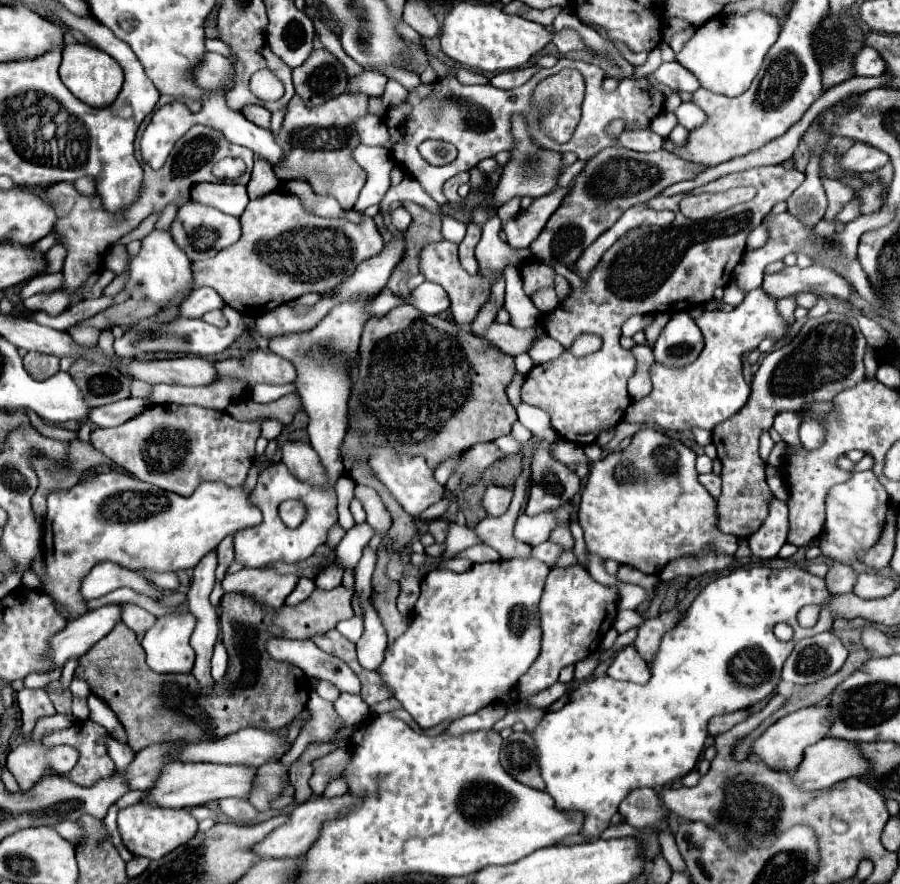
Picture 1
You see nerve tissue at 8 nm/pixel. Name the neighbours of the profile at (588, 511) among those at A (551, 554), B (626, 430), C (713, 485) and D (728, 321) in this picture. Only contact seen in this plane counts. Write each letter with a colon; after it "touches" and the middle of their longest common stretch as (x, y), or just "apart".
A: apart
B: touches (635, 433)
C: touches (705, 488)
D: touches (656, 427)

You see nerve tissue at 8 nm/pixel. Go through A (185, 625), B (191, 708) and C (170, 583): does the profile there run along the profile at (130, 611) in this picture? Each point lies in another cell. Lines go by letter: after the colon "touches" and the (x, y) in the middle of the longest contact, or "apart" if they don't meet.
A: touches (151, 626)
B: touches (129, 627)
C: apart

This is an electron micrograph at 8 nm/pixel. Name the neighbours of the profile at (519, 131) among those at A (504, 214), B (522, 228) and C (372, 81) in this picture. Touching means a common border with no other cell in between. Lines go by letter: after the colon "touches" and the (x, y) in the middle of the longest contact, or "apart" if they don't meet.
A: touches (507, 201)
B: touches (543, 195)
C: apart

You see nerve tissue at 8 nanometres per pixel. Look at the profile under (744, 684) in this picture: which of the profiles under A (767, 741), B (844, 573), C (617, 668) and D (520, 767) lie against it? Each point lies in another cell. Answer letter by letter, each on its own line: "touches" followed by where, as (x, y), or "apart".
A: apart
B: touches (827, 586)
C: touches (632, 682)
D: touches (538, 760)

